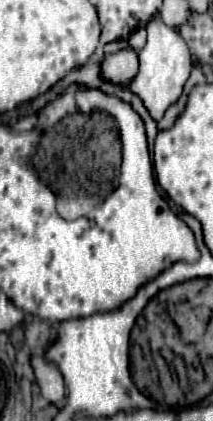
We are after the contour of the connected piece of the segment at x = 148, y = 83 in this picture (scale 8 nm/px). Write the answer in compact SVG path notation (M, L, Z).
M159 18L147 24L147 44L139 50L139 74L131 82L131 92L143 100L153 120L159 120L169 104L173 104L181 96L183 84L187 82L193 66L191 62L191 52L185 46L181 34L177 34L177 30L169 28Z

